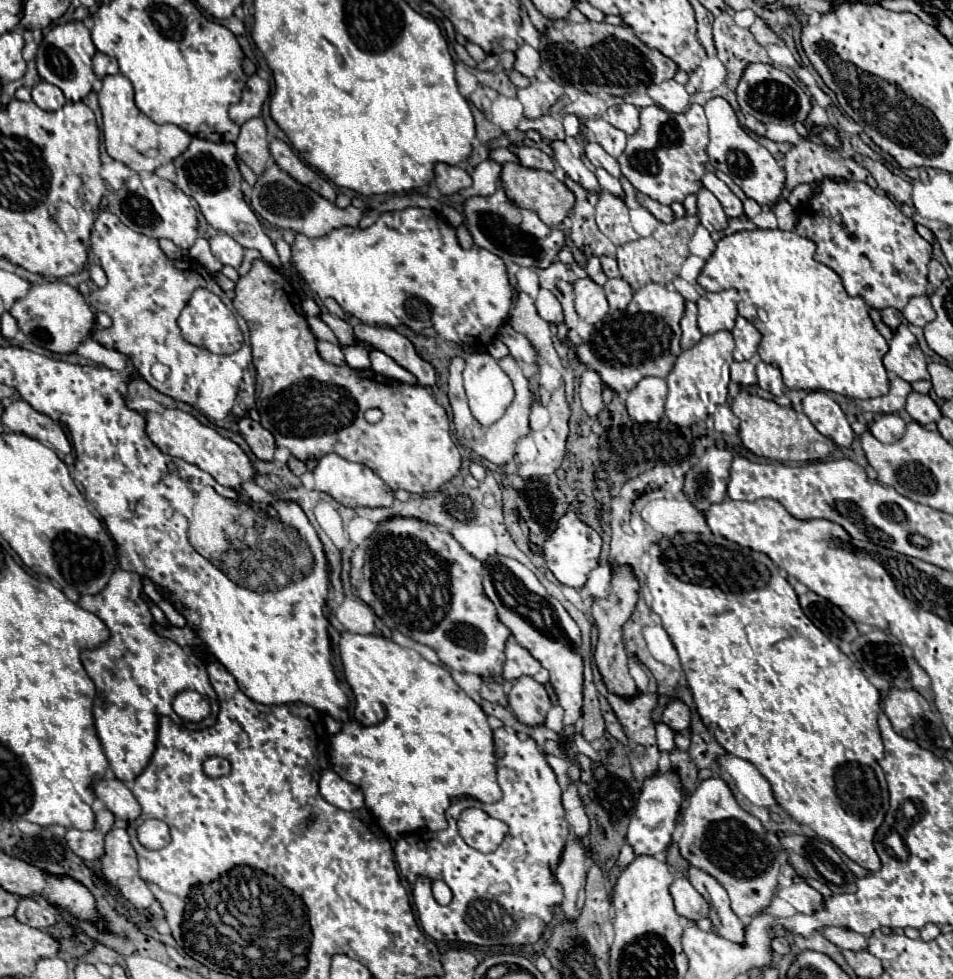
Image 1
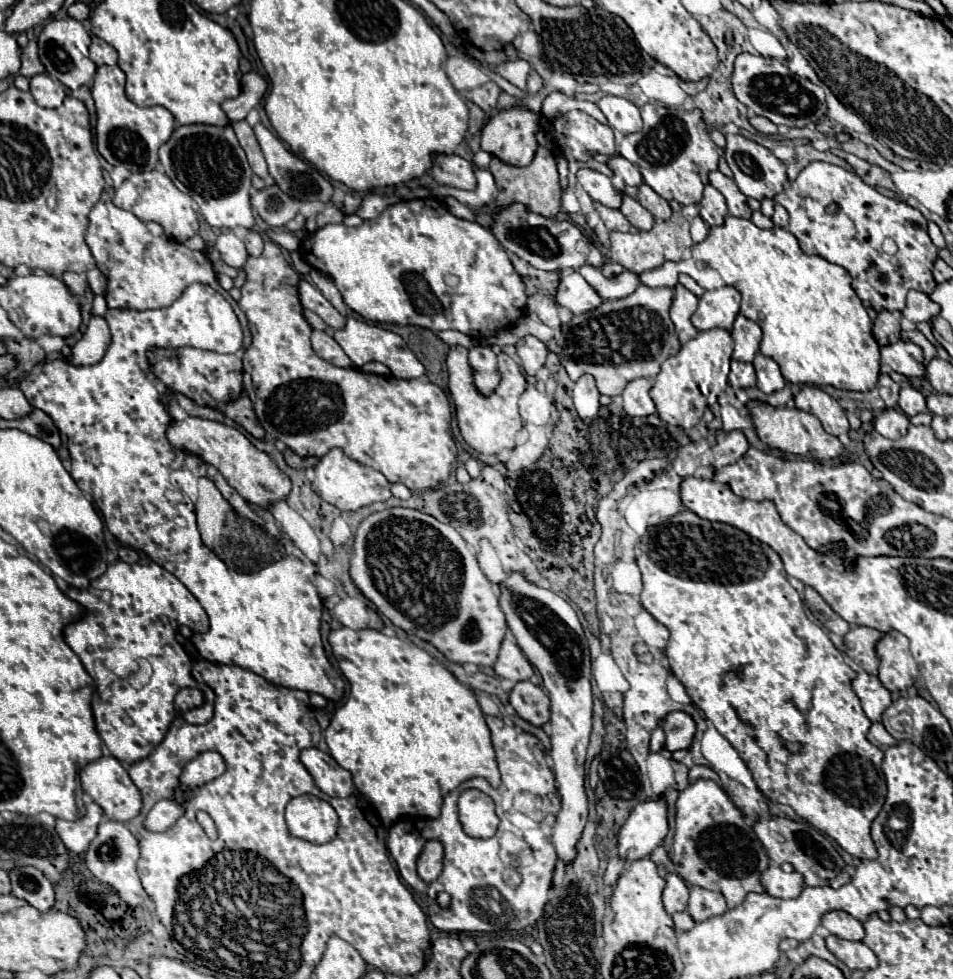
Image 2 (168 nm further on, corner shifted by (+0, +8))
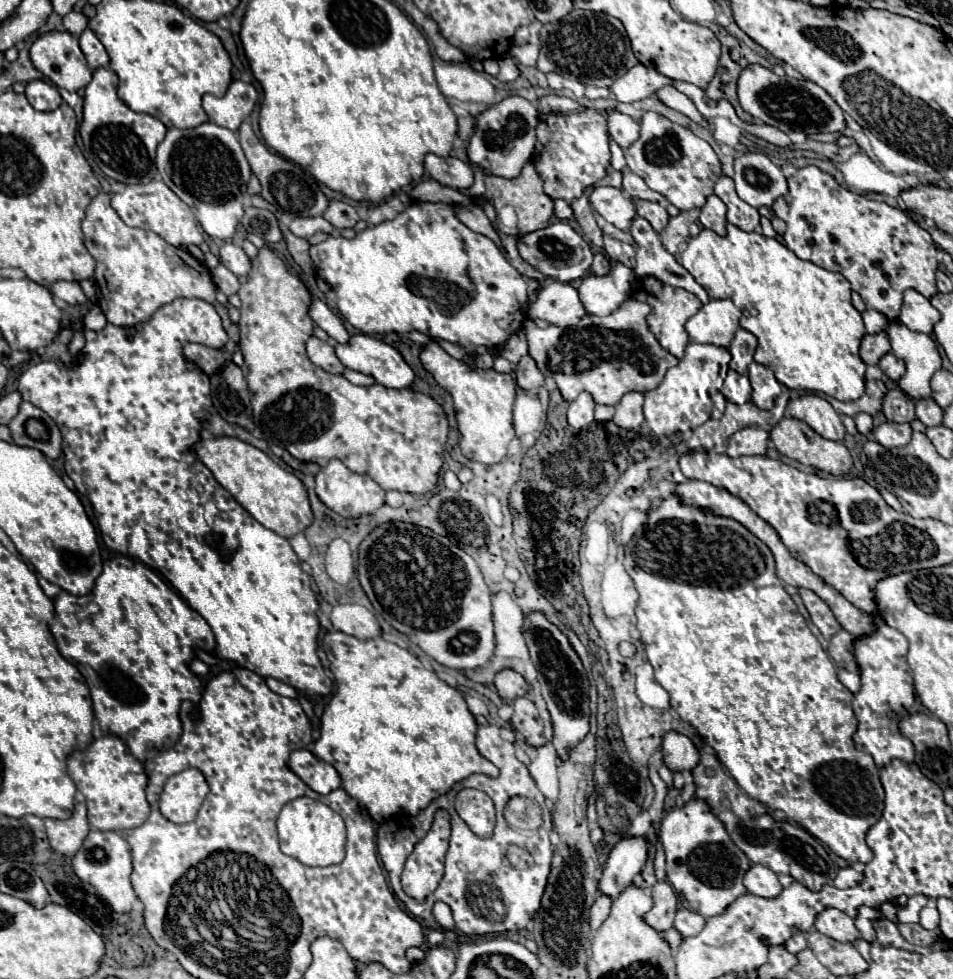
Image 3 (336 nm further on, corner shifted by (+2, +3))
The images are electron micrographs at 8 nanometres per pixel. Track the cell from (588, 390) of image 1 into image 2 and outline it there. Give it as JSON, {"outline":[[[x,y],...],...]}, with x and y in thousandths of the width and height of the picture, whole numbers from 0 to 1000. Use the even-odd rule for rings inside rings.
{"outline":[[[611,383],[602,393],[602,416],[611,428],[621,428],[630,418],[630,399],[619,383]]]}

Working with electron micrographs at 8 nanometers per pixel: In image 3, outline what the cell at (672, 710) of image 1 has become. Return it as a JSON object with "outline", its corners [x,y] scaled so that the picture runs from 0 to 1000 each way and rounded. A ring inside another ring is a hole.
{"outline":[[[701,748],[697,752],[695,772],[697,780],[703,787],[726,787],[735,776],[735,770],[726,756],[714,748]]]}

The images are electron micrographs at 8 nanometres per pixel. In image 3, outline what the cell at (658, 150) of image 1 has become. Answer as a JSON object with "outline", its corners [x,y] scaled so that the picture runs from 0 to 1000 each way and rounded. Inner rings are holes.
{"outline":[[[678,114],[672,123],[672,131],[672,141],[655,155],[659,172],[711,215],[737,212],[741,202],[749,198],[749,188],[758,180],[758,170],[747,149],[722,131],[707,127],[688,114]]]}

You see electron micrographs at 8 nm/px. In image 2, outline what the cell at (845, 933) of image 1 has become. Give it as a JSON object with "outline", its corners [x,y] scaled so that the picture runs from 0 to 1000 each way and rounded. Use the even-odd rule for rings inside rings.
{"outline":[[[871,931],[863,937],[863,945],[881,959],[892,961],[905,961],[907,959],[907,947],[900,939],[890,935],[888,931]]]}

